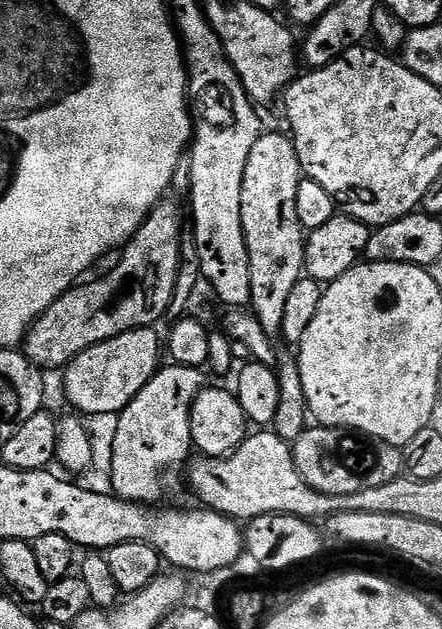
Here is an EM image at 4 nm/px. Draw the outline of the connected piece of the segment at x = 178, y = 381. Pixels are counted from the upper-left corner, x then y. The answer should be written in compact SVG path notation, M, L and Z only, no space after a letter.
M162 367L116 417L113 461L109 464L109 472L113 475L112 491L121 499L129 500L132 504L156 505L156 500L161 496L161 475L168 468L181 463L184 465L190 459L189 452L194 451L191 406L198 389L185 388L185 376L186 369Z

